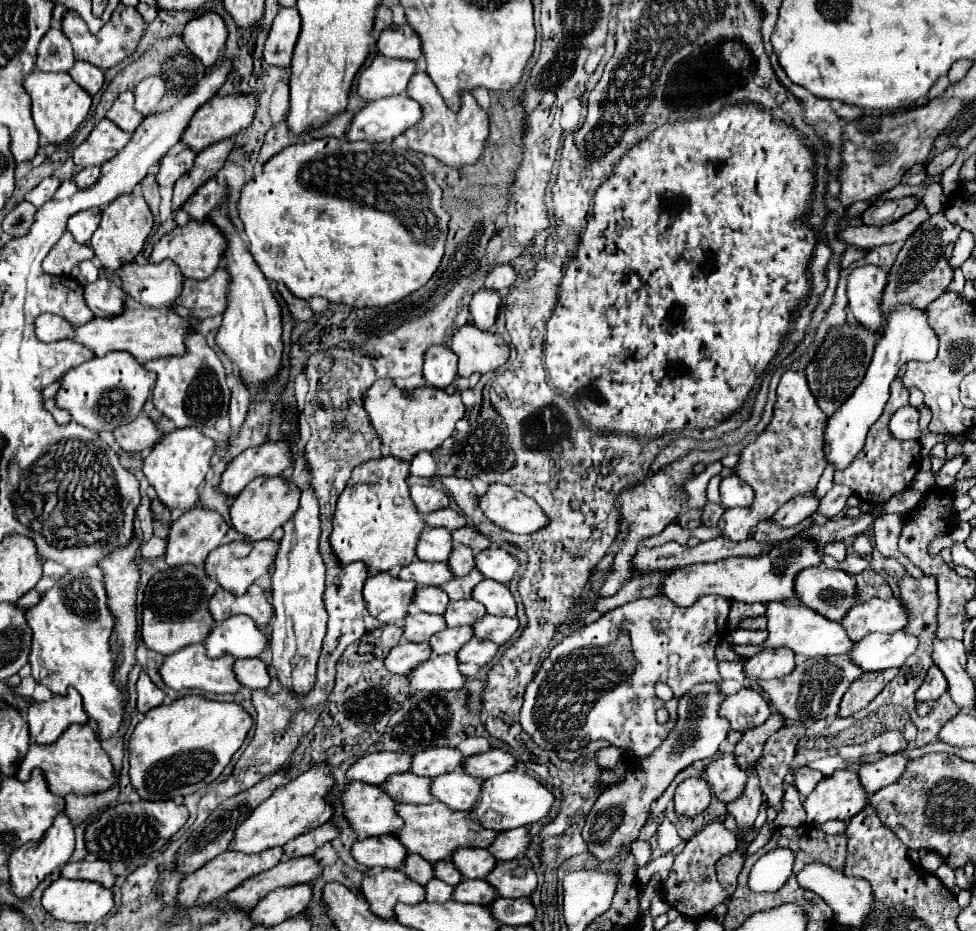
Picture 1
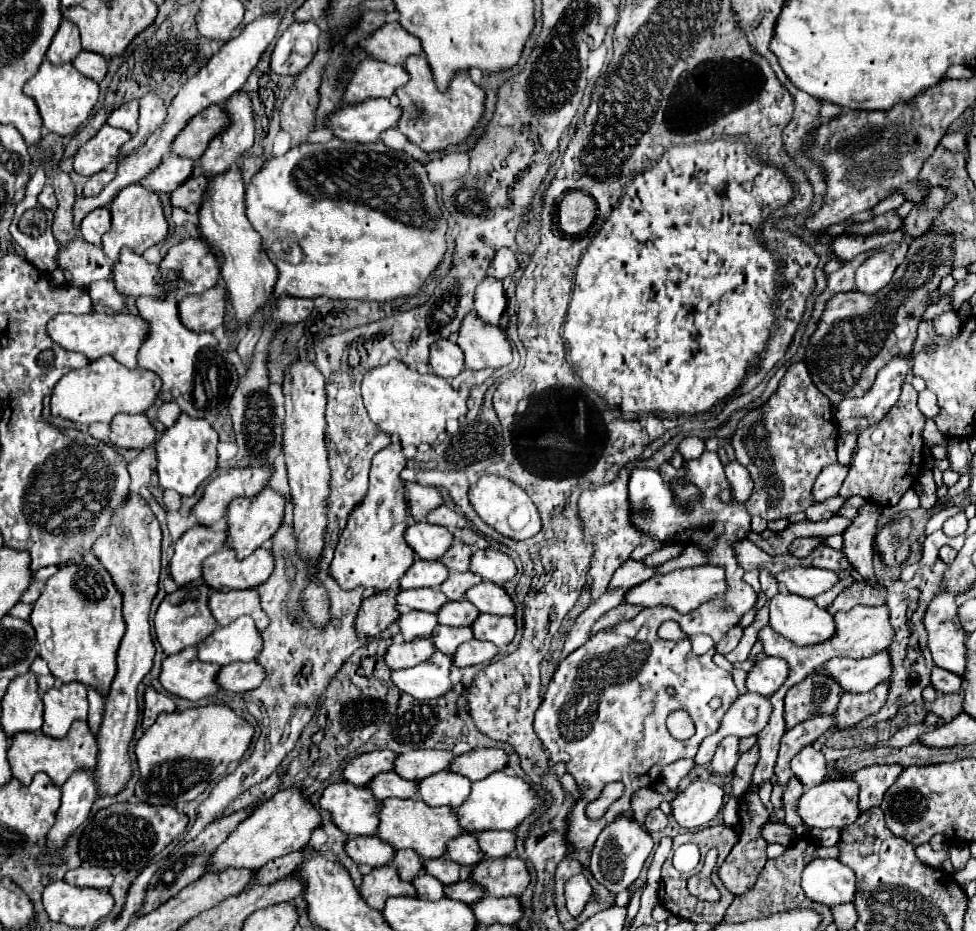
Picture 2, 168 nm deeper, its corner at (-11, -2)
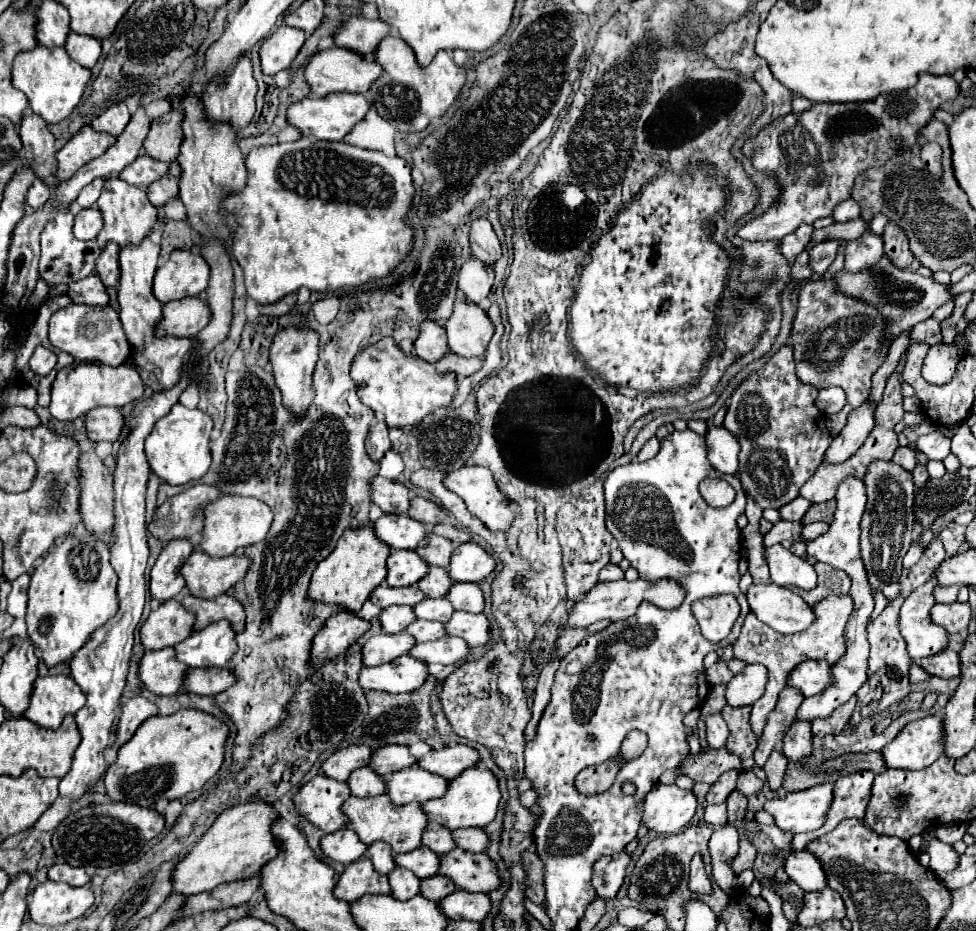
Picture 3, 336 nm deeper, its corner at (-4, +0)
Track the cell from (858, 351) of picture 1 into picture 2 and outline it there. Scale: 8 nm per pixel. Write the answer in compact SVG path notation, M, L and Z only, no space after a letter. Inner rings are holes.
M929 230L923 236L913 238L905 262L897 266L893 280L879 294L835 294L827 304L807 346L805 362L815 386L833 404L839 404L845 398L863 396L871 388L879 368L883 368L891 356L911 352L921 316L931 304L931 292L935 292L939 282L953 272L953 242L955 236L951 232L939 234Z

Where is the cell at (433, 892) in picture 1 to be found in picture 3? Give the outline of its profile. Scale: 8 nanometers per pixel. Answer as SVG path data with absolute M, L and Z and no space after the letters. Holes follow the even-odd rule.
M394 868L388 874L388 880L390 880L390 888L392 888L390 894L398 900L408 900L420 892L420 878L416 878L412 872L408 872L404 868Z

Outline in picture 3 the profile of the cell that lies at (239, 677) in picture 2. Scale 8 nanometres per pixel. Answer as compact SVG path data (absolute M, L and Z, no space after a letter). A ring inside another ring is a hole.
M188 668L182 686L190 694L216 696L232 686L232 672L228 668Z

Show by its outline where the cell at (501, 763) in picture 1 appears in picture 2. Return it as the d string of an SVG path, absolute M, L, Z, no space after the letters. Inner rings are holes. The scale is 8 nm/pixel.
M477 748L473 752L457 756L455 766L451 766L451 770L455 770L457 774L463 774L471 782L475 782L475 780L491 776L493 772L505 770L507 764L509 764L509 756L505 750L501 750L501 748Z

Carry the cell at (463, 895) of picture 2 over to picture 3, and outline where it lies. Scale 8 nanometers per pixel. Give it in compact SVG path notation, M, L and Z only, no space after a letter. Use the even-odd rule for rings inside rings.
M440 874L420 880L420 894L428 900L434 900L434 902L442 900L444 896L452 894L454 890L456 890L456 886L452 884L452 880L448 880L446 876L440 876Z

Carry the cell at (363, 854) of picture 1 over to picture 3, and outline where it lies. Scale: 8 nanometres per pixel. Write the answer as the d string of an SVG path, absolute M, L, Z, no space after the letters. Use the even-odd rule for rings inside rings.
M344 828L344 830L336 830L332 834L326 834L322 836L320 840L320 848L322 848L322 854L328 856L330 860L334 862L340 862L340 864L350 864L352 860L356 858L362 858L364 854L364 846L356 832Z

